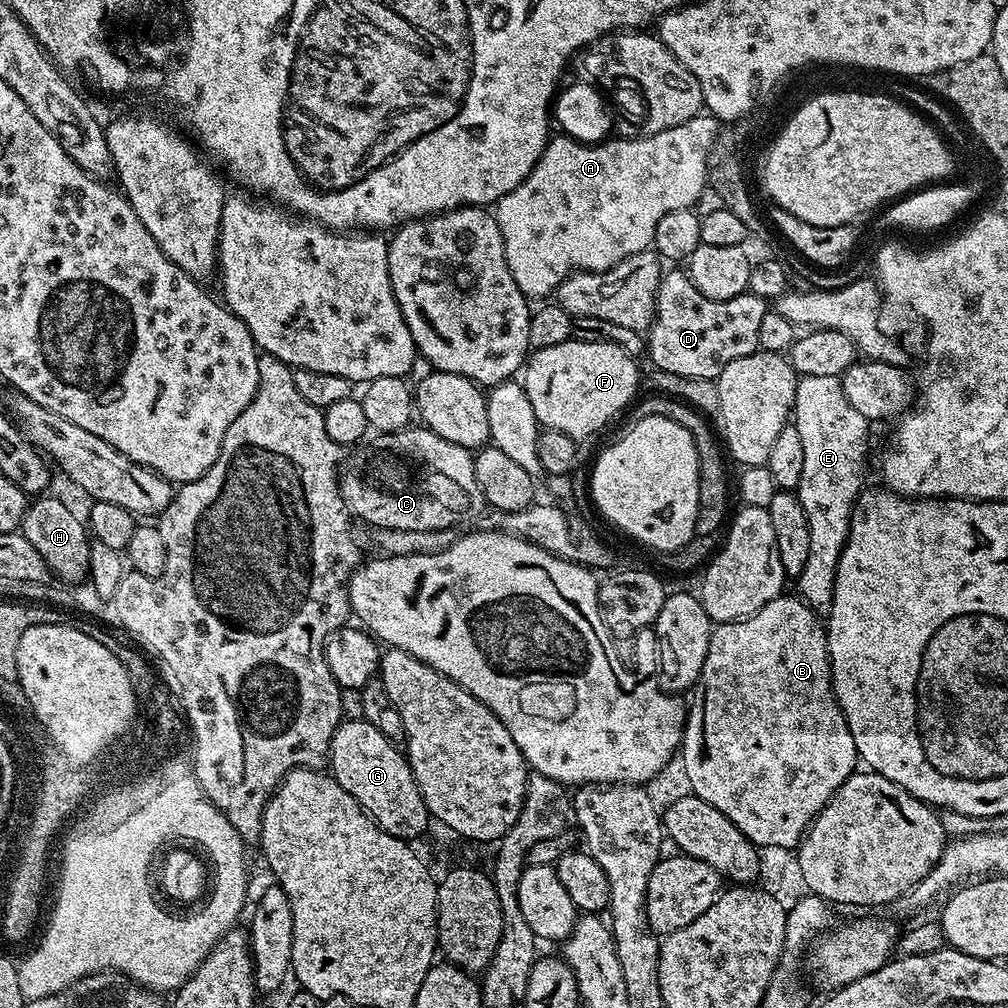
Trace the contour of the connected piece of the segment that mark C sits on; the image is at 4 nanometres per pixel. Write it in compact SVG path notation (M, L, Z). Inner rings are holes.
M409 426L375 439L368 449L357 447L338 472L344 507L357 521L394 530L455 529L456 524L485 511L484 495L478 490L478 478L474 478L474 456L469 449L454 446L423 426Z

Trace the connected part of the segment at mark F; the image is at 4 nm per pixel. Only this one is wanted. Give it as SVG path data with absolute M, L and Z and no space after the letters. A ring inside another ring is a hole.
M571 339L558 346L535 349L522 369L522 383L530 406L534 406L537 424L584 442L587 436L602 431L631 402L640 380L636 364L626 350L606 342Z

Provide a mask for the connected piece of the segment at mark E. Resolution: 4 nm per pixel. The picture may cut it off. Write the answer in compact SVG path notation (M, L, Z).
M806 375L799 377L795 390L795 406L793 408L792 423L801 437L804 448L804 465L799 486L796 489L802 510L806 513L806 522L809 523L809 557L806 558L805 569L796 577L797 593L818 614L826 614L833 602L834 578L837 577L838 558L848 540L849 522L852 518L852 509L855 508L856 498L863 489L862 462L868 448L868 428L870 422L864 415L846 399L842 392L839 377L815 377Z

